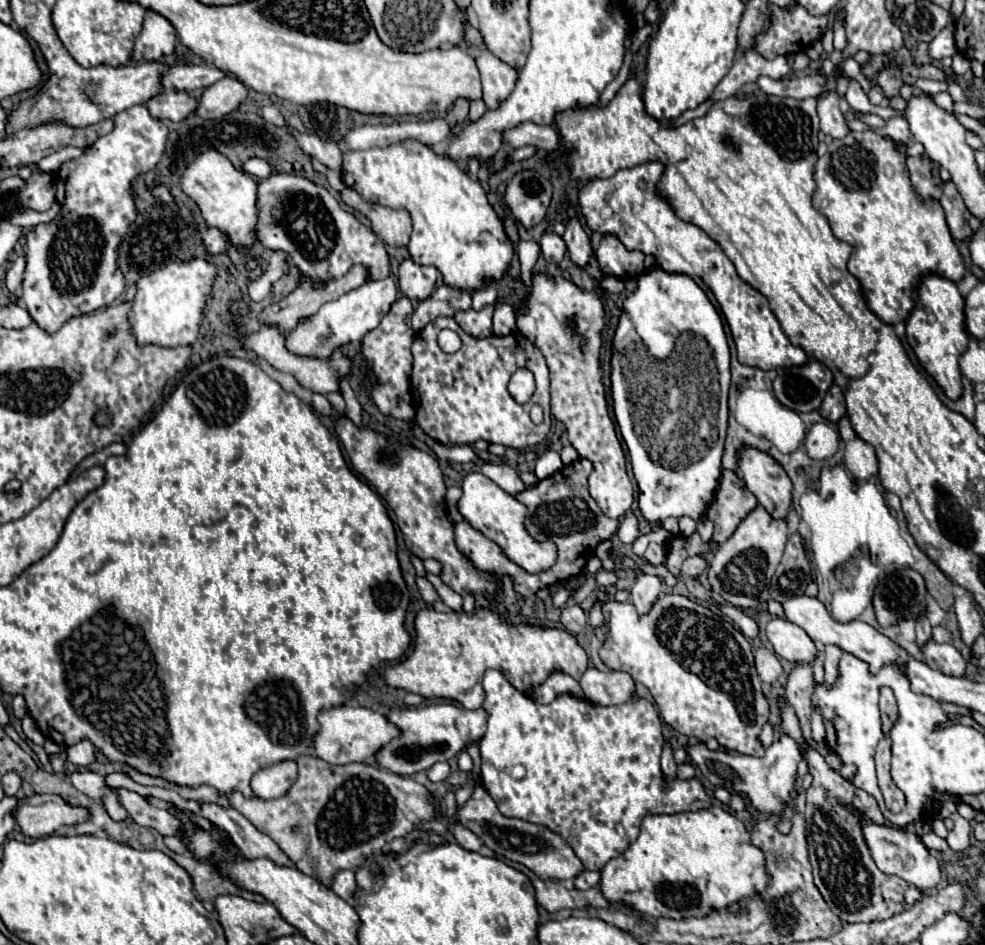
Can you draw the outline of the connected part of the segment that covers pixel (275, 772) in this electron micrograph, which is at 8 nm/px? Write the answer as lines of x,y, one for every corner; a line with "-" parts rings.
282,761
266,767
252,779
252,789
262,799
278,799
288,793
288,787
296,781
296,761

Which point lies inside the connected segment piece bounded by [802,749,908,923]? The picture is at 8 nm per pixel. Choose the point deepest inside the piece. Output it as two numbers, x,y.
856,890

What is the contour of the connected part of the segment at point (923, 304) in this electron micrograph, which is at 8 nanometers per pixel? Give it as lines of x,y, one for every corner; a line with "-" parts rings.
928,273
916,287
918,301
906,317
906,341
914,349
920,365
934,377
950,399
962,395
962,373
958,369
958,357
968,347
968,333
964,329
964,299
954,281

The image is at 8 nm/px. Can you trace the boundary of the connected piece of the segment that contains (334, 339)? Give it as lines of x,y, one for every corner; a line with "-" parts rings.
386,277
382,281
366,281
364,285
344,293
336,301
330,301
324,307
320,307
316,315
310,315
308,319
300,321
292,331
286,333
286,347
294,355
330,359
330,355
342,345
360,341
368,331
376,329
382,315
388,313
390,305
396,299
398,299
398,287
394,279

